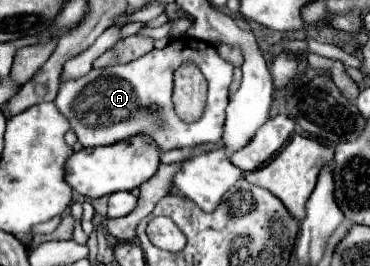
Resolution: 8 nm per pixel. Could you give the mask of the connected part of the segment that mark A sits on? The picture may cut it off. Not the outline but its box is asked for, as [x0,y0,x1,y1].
[54,38,232,152]

